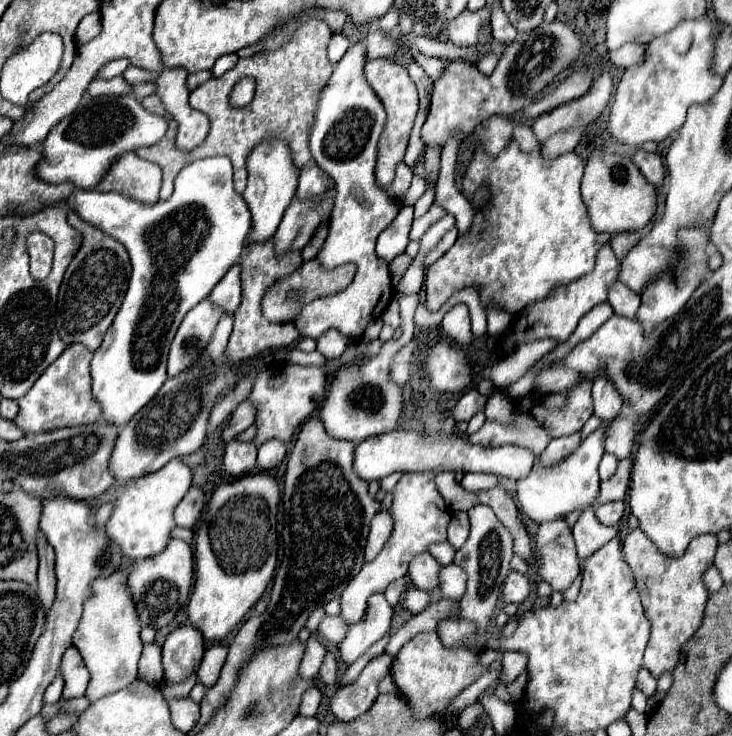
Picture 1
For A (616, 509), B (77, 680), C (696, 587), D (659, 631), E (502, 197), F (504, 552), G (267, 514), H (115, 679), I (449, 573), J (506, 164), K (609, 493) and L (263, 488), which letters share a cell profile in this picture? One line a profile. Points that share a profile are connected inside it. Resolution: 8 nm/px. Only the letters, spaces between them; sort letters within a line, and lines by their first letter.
A
B
C D
E J
F
G L
H
I
K

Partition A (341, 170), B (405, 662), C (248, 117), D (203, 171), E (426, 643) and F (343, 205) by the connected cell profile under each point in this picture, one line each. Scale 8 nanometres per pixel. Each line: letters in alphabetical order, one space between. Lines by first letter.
A F
B E
C
D

